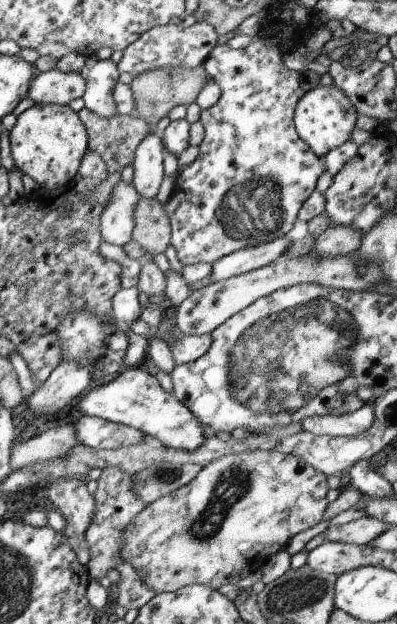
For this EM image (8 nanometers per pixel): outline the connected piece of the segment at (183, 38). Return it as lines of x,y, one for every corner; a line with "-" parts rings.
195,21
184,28
174,24
152,26
122,50
122,56
116,67
119,73
127,72
132,77
153,69
171,69
181,66
185,69
194,69
208,57
211,49
216,45
216,36
214,28
203,21

